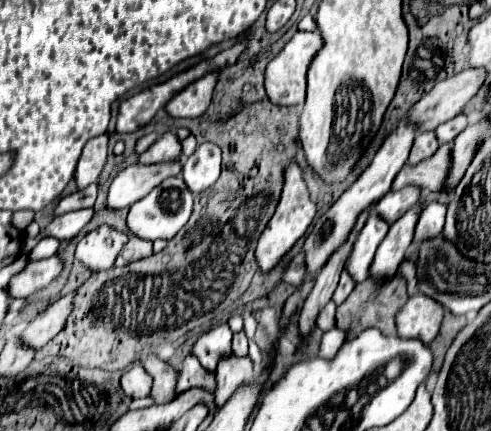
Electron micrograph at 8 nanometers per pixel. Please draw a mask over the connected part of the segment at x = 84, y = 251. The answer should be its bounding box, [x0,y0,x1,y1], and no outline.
[75,226,127,272]

